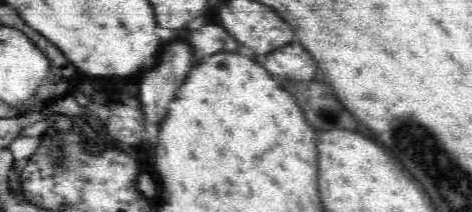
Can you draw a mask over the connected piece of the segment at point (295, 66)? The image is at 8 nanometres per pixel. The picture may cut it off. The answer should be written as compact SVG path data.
M299 43L279 47L271 55L267 55L262 64L277 79L305 81L315 75L315 61Z

